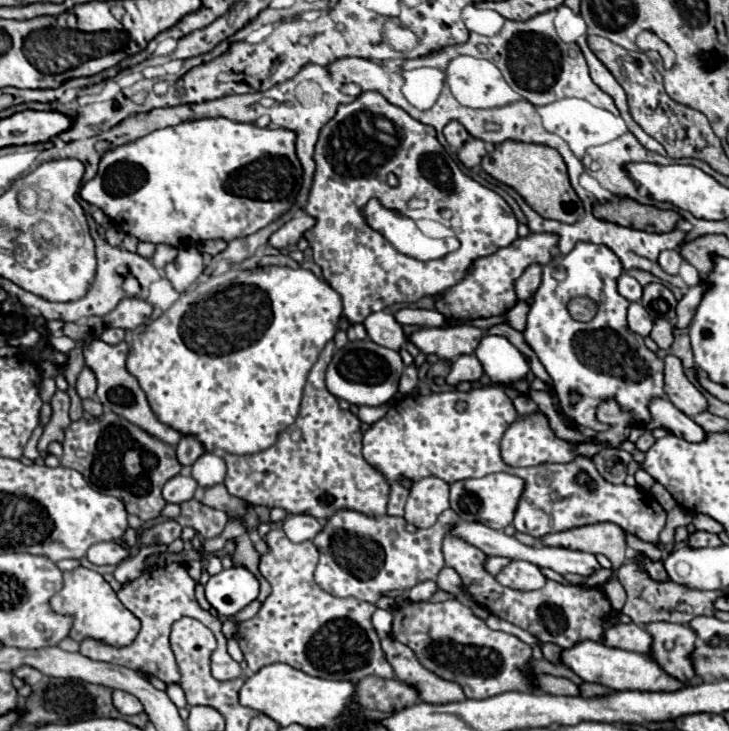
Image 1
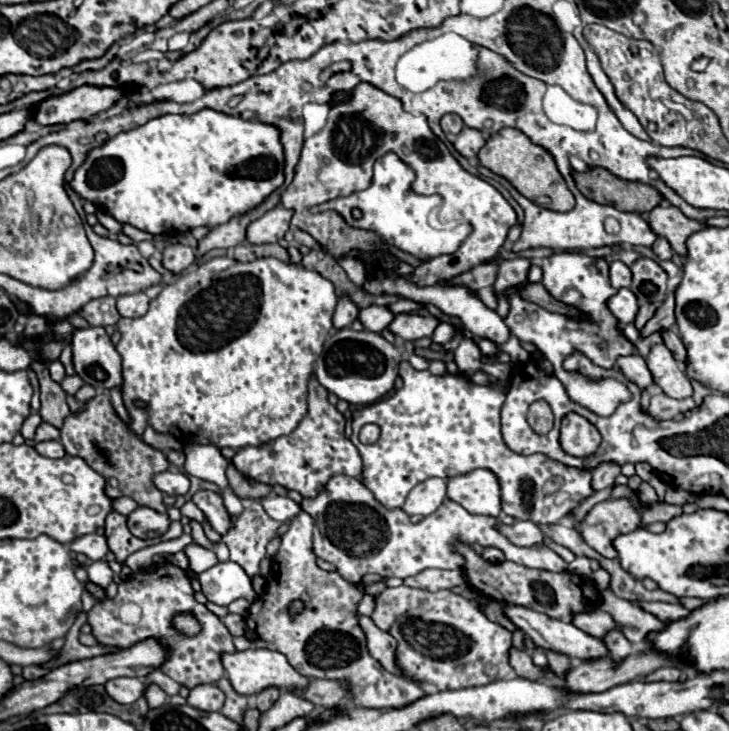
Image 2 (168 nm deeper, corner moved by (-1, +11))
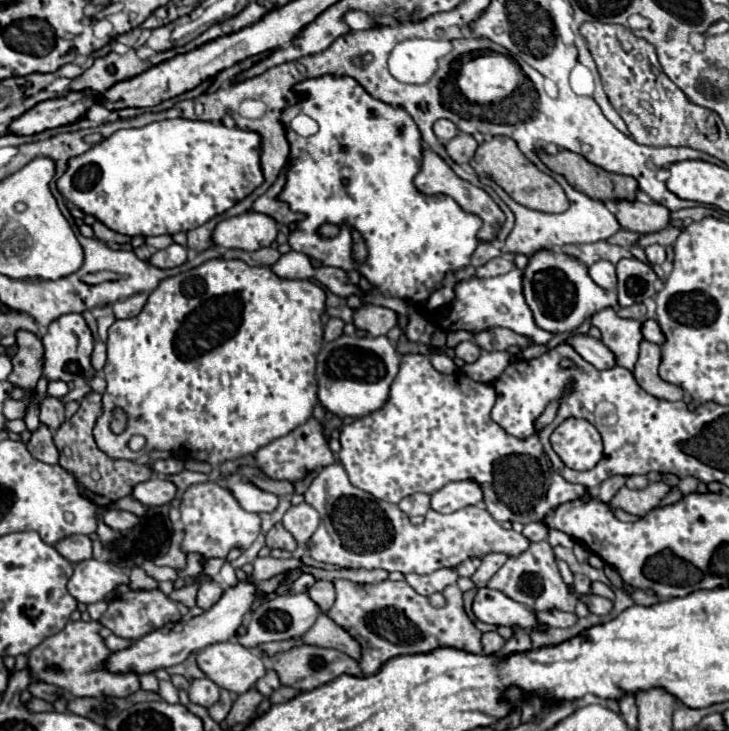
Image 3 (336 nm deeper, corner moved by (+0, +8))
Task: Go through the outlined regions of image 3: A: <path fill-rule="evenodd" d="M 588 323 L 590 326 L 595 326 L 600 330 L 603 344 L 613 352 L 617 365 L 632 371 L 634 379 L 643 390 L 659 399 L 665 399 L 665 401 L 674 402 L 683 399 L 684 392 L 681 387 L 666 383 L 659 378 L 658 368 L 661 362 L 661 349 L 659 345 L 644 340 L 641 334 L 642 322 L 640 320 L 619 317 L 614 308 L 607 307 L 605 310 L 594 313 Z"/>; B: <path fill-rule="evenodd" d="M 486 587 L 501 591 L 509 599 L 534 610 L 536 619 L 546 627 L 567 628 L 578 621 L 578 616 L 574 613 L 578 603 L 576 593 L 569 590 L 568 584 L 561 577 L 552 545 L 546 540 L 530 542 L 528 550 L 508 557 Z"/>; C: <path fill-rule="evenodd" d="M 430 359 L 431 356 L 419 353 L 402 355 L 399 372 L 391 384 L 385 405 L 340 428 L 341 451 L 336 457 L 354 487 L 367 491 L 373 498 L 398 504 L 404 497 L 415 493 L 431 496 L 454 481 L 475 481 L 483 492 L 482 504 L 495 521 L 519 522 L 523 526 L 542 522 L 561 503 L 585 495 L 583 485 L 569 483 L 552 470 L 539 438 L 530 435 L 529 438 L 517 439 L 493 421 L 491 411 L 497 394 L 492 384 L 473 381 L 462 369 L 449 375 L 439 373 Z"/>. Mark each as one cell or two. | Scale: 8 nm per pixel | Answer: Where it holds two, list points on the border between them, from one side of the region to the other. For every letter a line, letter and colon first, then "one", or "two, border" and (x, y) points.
A: two, border (643, 339), (639, 344), (638, 355), (632, 371)
B: two, border (534, 611), (557, 609), (573, 612)
C: one

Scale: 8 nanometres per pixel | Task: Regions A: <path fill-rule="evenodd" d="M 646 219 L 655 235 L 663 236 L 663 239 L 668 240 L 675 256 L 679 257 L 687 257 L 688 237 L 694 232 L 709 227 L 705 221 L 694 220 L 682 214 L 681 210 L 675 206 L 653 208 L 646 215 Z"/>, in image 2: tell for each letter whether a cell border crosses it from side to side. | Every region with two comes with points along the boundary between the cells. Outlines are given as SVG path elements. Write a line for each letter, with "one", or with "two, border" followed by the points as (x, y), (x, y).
A: one

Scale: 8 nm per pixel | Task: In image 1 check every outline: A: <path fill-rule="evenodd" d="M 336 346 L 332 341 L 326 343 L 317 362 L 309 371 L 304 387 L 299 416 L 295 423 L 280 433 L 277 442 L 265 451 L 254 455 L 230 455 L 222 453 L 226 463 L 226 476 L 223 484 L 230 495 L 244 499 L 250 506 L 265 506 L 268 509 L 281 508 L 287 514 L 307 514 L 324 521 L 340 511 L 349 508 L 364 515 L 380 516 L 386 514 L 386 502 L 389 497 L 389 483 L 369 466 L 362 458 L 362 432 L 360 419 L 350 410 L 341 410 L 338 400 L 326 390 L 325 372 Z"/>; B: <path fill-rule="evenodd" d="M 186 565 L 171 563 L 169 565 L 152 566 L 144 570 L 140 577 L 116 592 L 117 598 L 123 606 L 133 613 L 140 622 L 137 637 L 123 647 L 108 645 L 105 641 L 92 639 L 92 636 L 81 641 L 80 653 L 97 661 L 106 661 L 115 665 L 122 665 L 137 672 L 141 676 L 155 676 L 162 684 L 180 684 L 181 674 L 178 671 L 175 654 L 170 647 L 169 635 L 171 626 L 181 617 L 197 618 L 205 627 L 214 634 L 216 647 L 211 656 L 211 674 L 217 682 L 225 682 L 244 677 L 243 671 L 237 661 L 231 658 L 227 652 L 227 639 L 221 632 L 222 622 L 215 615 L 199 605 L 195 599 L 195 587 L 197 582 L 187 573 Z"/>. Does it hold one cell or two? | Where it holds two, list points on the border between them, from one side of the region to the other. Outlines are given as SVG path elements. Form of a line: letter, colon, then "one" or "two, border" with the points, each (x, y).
A: one
B: one

